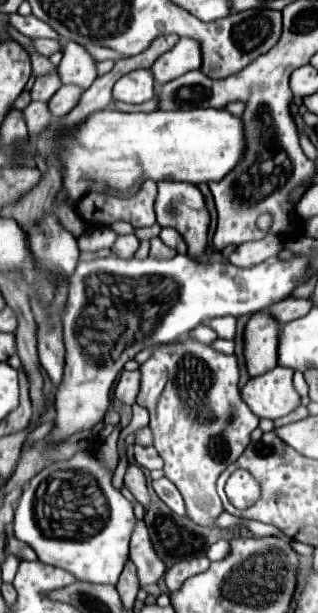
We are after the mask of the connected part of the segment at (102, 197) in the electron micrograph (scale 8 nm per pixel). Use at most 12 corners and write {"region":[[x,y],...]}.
{"region":[[155,181],[117,197],[89,191],[77,215],[89,225],[155,223]]}

